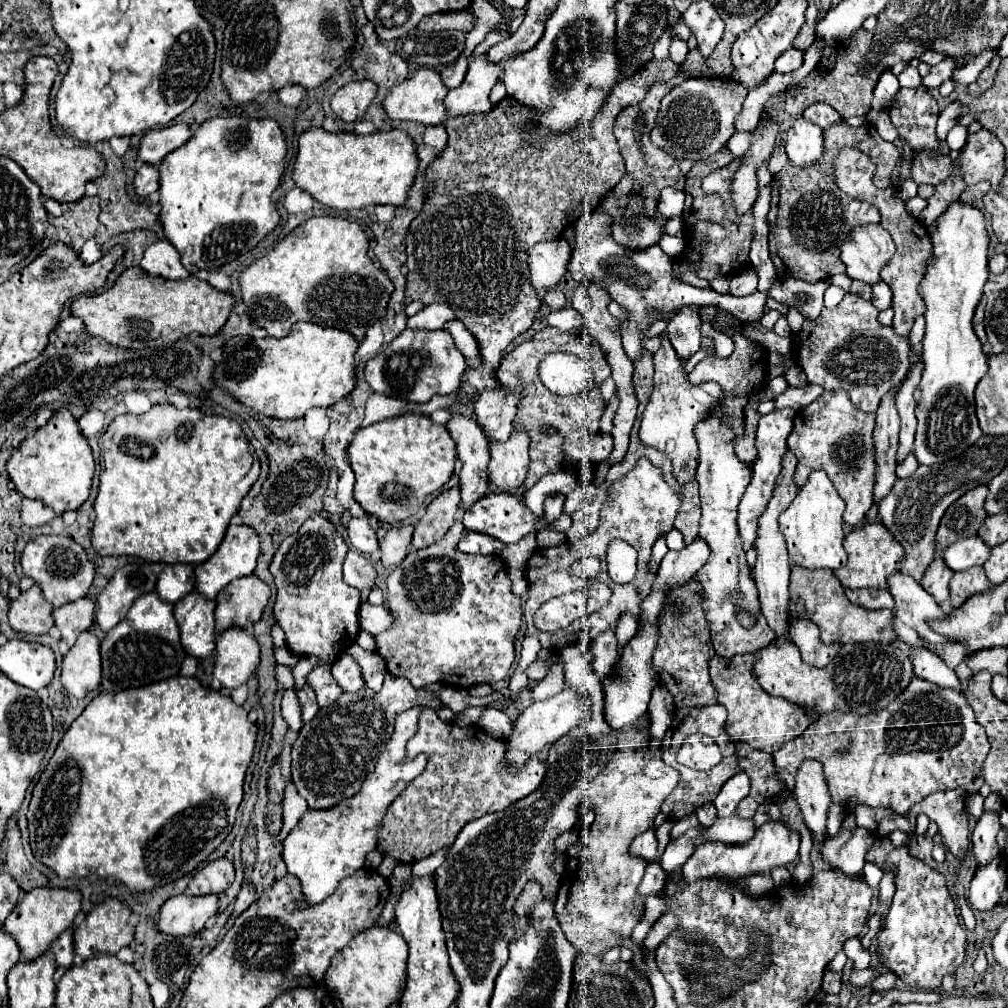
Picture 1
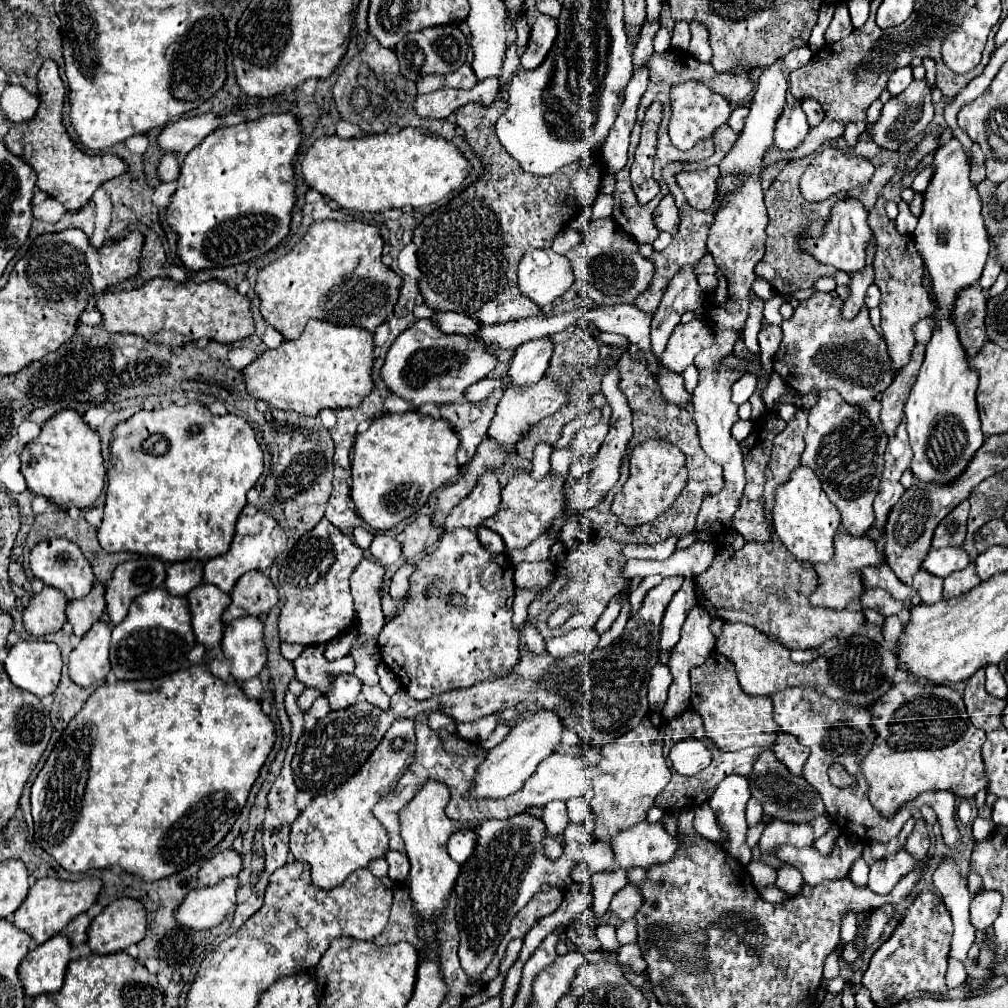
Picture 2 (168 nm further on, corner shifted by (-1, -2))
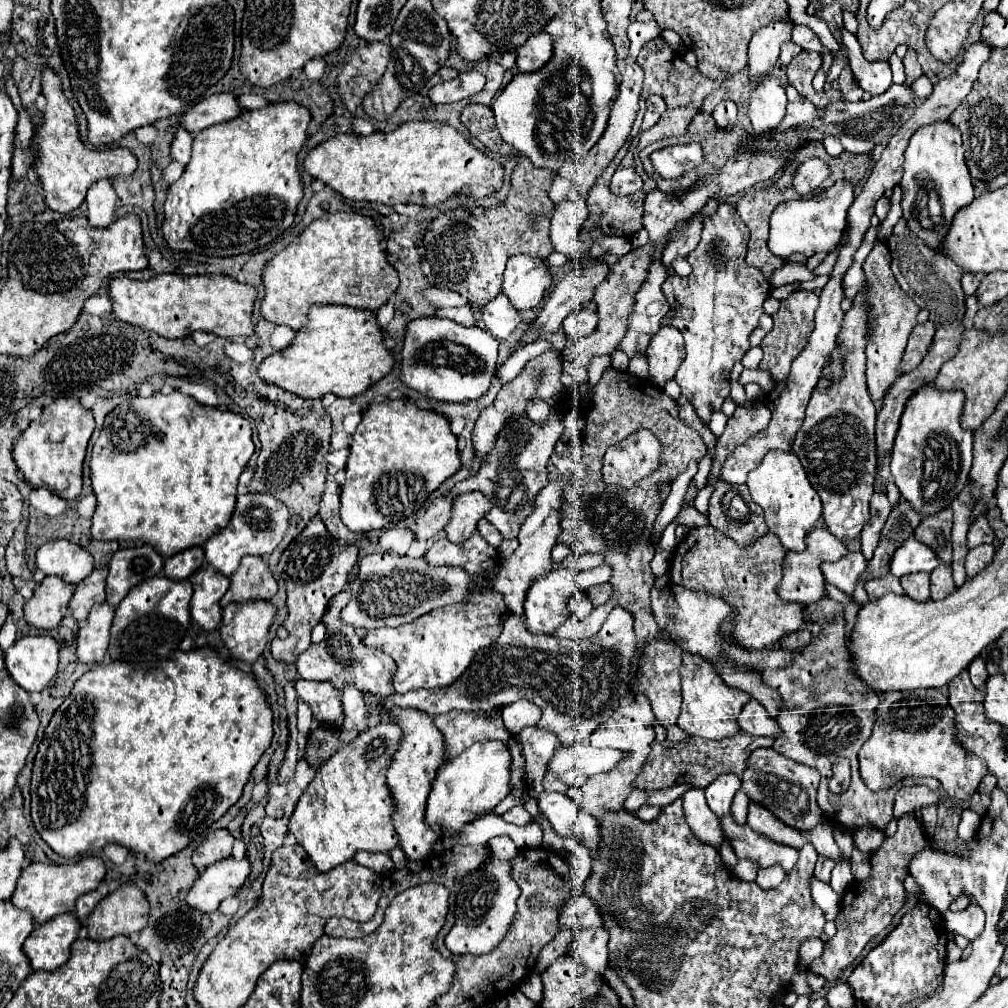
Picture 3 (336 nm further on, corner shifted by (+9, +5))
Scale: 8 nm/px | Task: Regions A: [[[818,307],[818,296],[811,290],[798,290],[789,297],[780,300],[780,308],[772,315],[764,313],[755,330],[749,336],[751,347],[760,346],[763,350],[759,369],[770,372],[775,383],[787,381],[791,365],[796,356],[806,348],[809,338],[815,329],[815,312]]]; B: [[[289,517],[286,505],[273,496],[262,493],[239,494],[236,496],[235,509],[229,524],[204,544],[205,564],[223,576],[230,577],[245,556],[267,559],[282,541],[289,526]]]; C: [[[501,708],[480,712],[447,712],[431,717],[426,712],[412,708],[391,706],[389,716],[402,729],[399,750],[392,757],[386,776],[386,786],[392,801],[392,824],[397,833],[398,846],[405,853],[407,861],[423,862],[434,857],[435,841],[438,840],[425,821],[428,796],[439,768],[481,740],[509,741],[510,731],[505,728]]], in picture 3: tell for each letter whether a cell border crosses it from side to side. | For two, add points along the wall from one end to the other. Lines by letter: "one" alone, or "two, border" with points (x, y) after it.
A: two, border (772, 315), (773, 327), (762, 338), (760, 345)
B: one
C: two, border (433, 717), (434, 725), (443, 736), (447, 759)

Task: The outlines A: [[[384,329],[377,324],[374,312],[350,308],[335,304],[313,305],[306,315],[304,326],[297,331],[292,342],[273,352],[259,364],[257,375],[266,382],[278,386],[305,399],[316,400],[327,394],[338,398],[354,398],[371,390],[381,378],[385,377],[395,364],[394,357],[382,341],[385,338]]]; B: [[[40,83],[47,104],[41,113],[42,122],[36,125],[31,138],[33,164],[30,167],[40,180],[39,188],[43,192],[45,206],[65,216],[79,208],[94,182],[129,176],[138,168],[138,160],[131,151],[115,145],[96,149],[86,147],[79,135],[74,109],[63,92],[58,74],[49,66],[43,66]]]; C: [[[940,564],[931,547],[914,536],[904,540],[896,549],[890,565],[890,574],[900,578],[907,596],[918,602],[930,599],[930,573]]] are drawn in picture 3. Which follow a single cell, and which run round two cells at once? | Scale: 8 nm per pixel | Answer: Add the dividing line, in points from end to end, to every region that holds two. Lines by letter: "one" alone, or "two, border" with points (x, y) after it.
A: one
B: one
C: two, border (929, 573), (926, 571), (906, 573), (900, 579)

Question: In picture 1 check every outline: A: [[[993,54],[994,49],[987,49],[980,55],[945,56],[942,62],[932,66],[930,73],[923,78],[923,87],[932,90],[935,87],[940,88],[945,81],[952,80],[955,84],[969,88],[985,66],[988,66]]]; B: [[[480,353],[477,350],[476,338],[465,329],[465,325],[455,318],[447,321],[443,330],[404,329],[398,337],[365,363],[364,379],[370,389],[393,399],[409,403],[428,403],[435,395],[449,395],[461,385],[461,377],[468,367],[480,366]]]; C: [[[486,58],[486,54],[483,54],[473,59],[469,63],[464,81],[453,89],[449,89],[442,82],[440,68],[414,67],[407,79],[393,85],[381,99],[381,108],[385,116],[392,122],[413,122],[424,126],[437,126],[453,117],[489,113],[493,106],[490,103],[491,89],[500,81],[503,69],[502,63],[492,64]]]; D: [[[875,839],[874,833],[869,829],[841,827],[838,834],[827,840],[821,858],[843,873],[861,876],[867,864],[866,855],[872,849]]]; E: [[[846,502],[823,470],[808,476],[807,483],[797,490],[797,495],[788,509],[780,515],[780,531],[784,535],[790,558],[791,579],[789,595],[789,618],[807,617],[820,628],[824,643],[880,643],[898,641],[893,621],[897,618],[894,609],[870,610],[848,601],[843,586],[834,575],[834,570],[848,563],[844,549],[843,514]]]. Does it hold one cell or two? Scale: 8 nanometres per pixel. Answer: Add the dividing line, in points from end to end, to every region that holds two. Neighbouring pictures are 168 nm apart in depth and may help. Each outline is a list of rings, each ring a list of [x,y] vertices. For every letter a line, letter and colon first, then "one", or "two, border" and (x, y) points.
A: two, border (979, 55), (974, 61), (958, 66), (952, 72), (951, 79)
B: two, border (442, 330), (451, 336), (455, 348), (469, 366)
C: two, border (449, 89), (443, 101), (446, 118)
D: one
E: two, border (792, 565), (811, 569), (831, 568), (833, 570)

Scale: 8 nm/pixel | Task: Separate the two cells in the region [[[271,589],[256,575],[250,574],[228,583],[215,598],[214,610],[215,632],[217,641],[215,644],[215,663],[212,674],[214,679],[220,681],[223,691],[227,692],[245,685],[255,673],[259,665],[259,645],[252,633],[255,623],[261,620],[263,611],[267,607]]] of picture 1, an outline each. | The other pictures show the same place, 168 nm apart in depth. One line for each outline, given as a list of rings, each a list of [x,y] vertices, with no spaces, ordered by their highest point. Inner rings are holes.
[[[254,574],[228,583],[215,598],[215,632],[220,634],[232,628],[251,631],[253,625],[261,620],[270,591],[270,587]]]
[[[232,628],[217,634],[212,674],[227,692],[245,685],[259,665],[259,645],[252,631]]]

